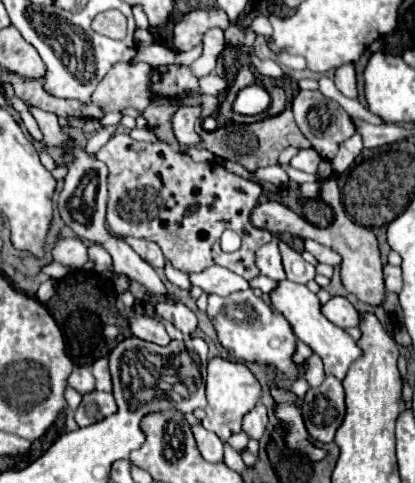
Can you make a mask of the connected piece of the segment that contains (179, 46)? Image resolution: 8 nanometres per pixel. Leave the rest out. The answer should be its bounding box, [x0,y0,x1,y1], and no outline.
[174,8,228,52]

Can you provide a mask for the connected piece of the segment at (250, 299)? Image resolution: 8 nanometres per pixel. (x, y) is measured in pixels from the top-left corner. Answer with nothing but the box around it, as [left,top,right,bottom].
[206,290,326,388]

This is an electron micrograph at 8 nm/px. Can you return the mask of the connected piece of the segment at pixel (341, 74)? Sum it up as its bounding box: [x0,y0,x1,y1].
[336,64,356,98]

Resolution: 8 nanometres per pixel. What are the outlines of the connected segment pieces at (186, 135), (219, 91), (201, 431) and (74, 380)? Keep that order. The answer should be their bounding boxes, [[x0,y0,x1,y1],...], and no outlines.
[[172,106,200,146],[198,74,228,96],[192,426,224,464],[68,366,94,394]]

